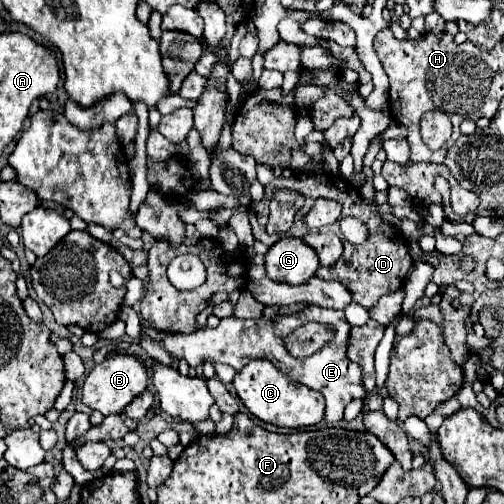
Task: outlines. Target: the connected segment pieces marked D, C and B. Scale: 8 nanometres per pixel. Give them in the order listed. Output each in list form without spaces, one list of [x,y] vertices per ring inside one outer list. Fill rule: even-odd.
[[[372,215],[366,221],[366,225],[368,225],[368,239],[362,245],[354,247],[352,243],[348,243],[342,237],[342,243],[344,243],[342,257],[332,267],[320,267],[316,271],[316,275],[322,279],[332,279],[332,281],[344,283],[350,289],[354,303],[370,309],[378,303],[378,299],[382,295],[400,288],[400,283],[406,279],[406,275],[410,271],[410,253],[408,253],[406,237],[402,235],[400,229],[384,225],[382,219],[378,219],[376,215]]]
[[[250,361],[244,369],[236,371],[234,389],[246,409],[260,421],[296,429],[316,425],[324,419],[324,397],[320,397],[320,393],[316,393],[314,389],[310,391],[306,385],[290,381],[270,361]]]
[[[116,353],[110,355],[104,363],[94,365],[94,369],[86,375],[84,387],[82,387],[82,401],[90,409],[98,409],[102,415],[120,413],[136,395],[140,395],[150,379],[152,371],[146,367],[146,363],[136,355],[124,355]]]

